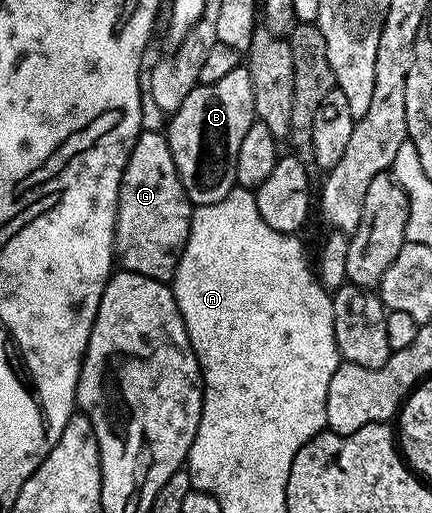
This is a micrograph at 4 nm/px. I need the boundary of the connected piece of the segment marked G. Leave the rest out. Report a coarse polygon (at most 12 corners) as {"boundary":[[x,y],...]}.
{"boundary":[[141,129],[118,188],[114,258],[171,283],[192,201],[167,137]]}

